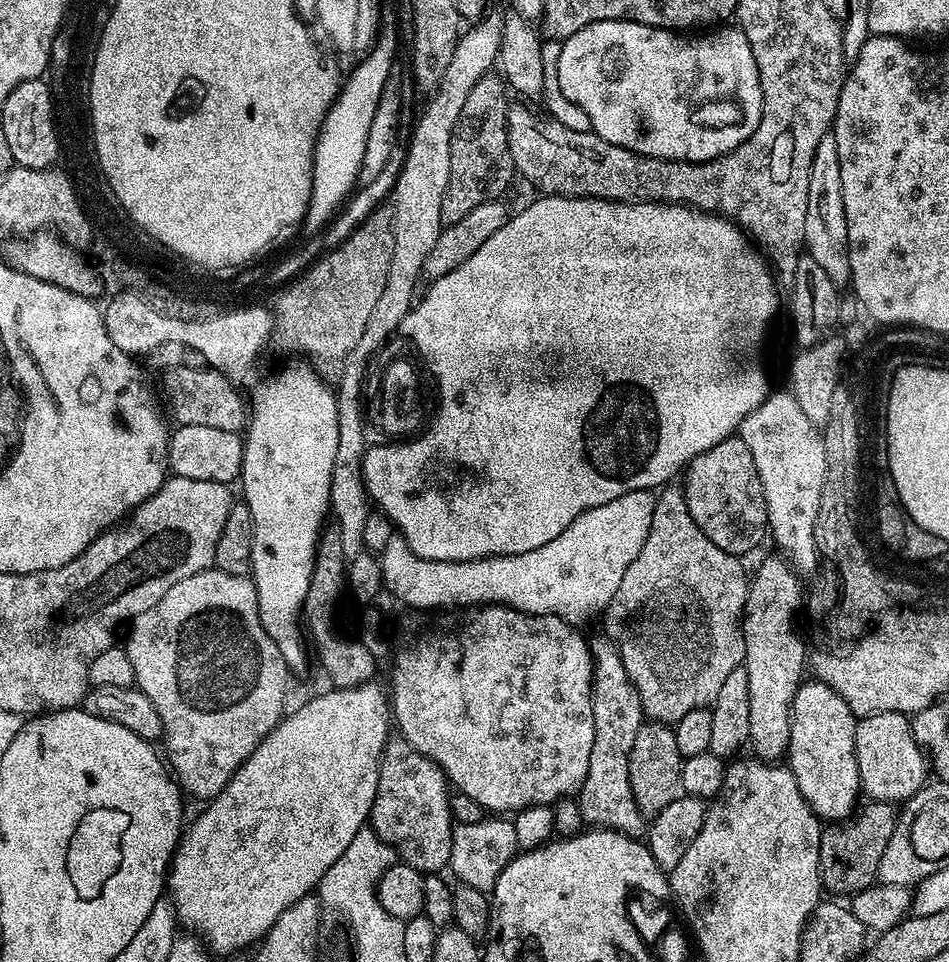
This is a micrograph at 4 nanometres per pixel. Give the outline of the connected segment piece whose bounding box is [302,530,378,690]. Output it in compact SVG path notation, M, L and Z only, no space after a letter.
M328 530L316 545L316 561L312 567L310 590L306 590L302 620L310 640L312 635L312 640L316 643L316 652L320 655L320 664L324 667L325 674L332 679L331 687L336 690L369 683L378 668L378 661L372 657L370 650L366 650L360 639L352 637L351 640L346 633L336 629L336 612L332 607L339 602L340 591L344 592L345 588L346 561L342 554L342 542L336 531Z

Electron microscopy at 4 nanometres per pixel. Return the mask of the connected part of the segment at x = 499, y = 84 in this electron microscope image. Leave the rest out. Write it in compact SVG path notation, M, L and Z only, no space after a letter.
M499 75L483 76L470 90L466 106L462 106L458 122L450 138L450 178L446 194L442 194L441 225L447 226L466 218L470 210L482 202L499 200L508 183L514 179L514 169L507 146L507 114L509 101L504 101L506 85Z

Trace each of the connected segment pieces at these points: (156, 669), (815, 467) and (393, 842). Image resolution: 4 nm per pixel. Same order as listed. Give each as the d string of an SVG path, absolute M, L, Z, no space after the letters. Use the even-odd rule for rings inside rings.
M215 566L202 570L198 574L190 574L190 578L182 578L182 582L174 582L166 594L162 594L162 602L158 606L150 606L142 614L138 614L130 621L128 632L128 644L126 651L130 658L130 666L134 666L136 675L135 687L154 702L154 710L160 712L160 717L164 719L166 725L166 735L163 737L162 744L168 747L166 760L178 781L179 787L185 793L188 792L196 800L207 802L213 800L223 788L230 782L230 778L254 754L254 750L280 723L285 715L284 699L288 696L288 676L290 669L288 663L282 658L282 650L274 646L274 638L266 634L266 626L262 626L262 618L258 614L258 594L256 593L256 583L253 582L251 575L239 576L238 574L226 574L221 568Z
M773 391L740 423L738 435L746 442L746 450L754 458L758 478L766 498L768 532L777 544L784 560L797 573L815 573L818 568L818 549L814 538L818 522L820 491L830 473L830 452L824 449L821 429L812 424L791 391Z
M402 738L389 739L384 746L384 755L380 757L378 790L370 817L370 827L382 839L395 849L395 855L403 863L417 868L421 874L436 874L449 867L448 859L452 853L452 829L454 819L451 812L450 781L429 756L423 756L414 746Z

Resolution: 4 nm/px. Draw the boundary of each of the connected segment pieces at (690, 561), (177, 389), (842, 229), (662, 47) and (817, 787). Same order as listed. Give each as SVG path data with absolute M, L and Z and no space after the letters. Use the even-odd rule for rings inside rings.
M668 486L656 496L650 534L646 534L638 558L626 566L626 574L622 574L618 590L614 590L614 598L610 598L602 613L603 631L620 652L622 666L626 666L630 682L638 690L640 705L649 721L672 726L682 714L713 705L730 672L743 665L744 635L740 621L750 576L747 571L744 573L740 563L741 557L731 556L714 546L714 542L698 530L694 518L690 518L683 487Z
M181 366L167 369L163 373L164 392L172 407L172 416L177 425L214 426L214 430L230 430L243 433L250 419L250 408L240 397L241 389L221 372Z
M826 135L814 150L814 162L810 165L810 198L806 202L806 254L826 270L830 282L844 290L852 279L848 235L846 234L846 206L842 206L842 170L838 166L838 145L832 135Z
M603 20L594 22L590 26L582 26L570 38L562 41L561 53L558 56L557 76L561 92L570 100L581 107L589 118L591 131L597 132L606 142L614 142L614 146L622 146L626 150L634 150L650 158L663 160L685 160L691 164L701 164L719 156L725 156L735 150L739 144L746 142L750 134L758 126L762 118L762 86L758 78L758 66L754 52L750 50L750 42L746 42L746 34L738 26L720 26L709 36L700 36L697 40L687 40L687 35L677 34L666 28L651 28L649 24L639 24L633 20Z
M815 678L809 681L809 684L808 681L801 683L794 694L786 764L814 814L824 822L839 822L857 811L856 799L862 796L856 761L858 717L834 690L830 690L830 686Z

